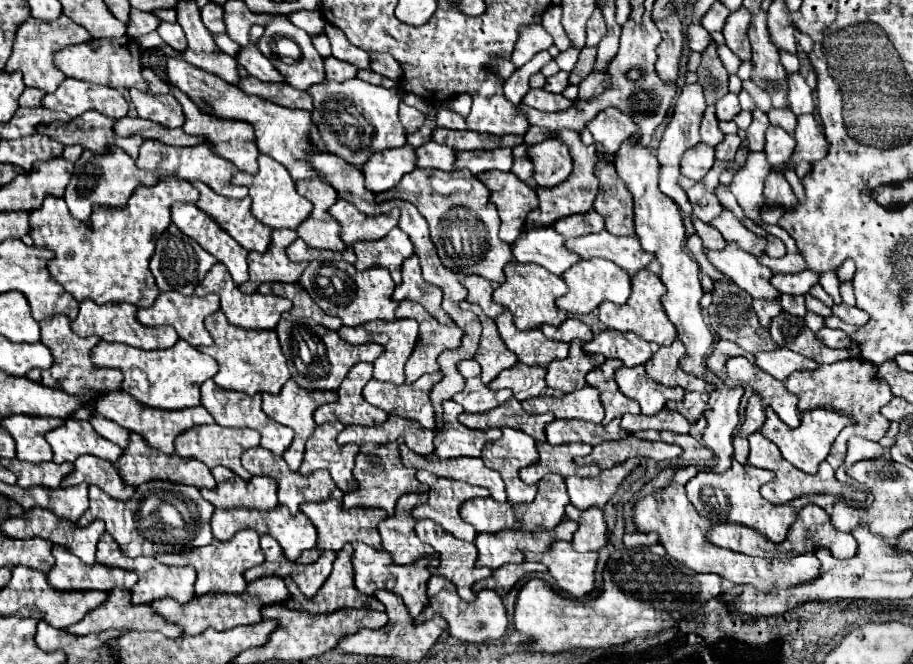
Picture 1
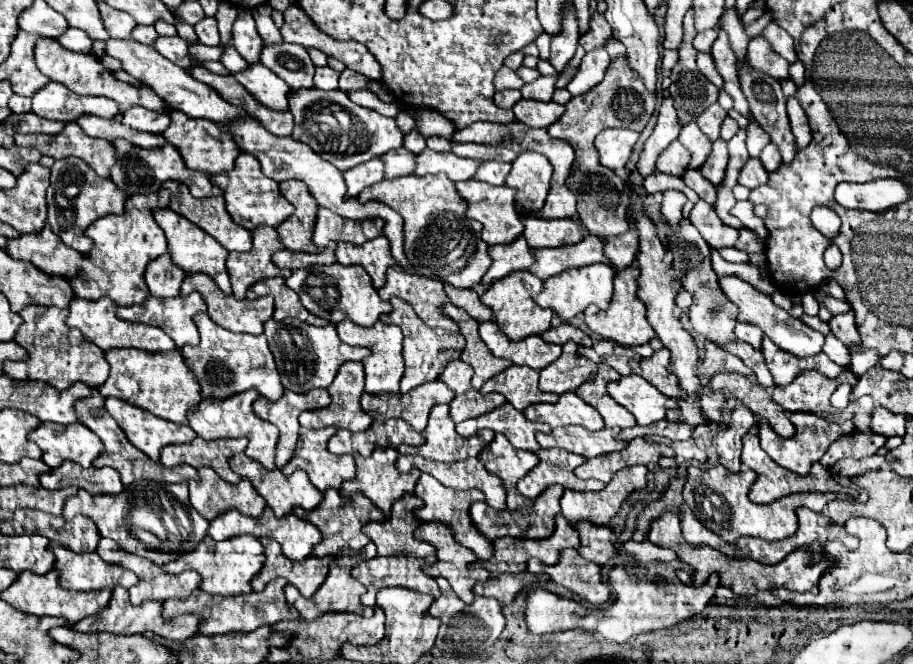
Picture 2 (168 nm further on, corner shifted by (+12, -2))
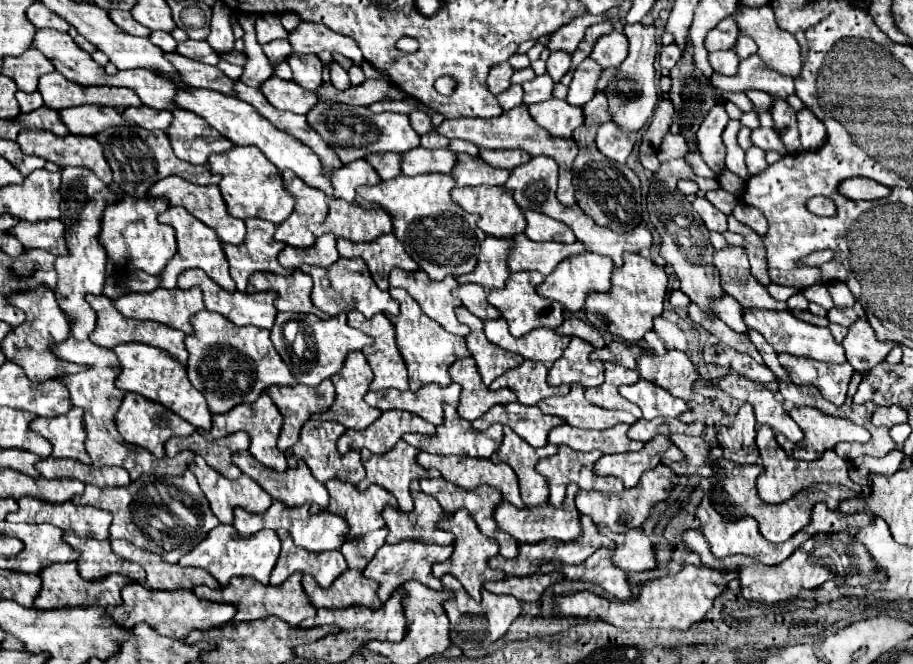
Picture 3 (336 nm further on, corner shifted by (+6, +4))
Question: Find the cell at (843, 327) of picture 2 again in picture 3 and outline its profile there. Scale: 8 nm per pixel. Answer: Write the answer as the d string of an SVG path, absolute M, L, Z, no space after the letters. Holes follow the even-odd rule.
M856 320L850 326L848 336L844 338L842 346L846 348L846 356L852 368L864 376L866 372L870 372L876 364L880 364L886 358L886 354L892 350L894 344L880 342L872 326L868 324L868 320Z

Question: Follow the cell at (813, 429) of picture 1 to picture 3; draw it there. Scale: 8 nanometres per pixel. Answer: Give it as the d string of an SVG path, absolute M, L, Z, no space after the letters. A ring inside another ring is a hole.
M808 406L806 408L792 408L788 414L802 428L804 440L794 444L786 436L782 436L782 434L778 434L776 438L778 438L778 444L786 450L786 454L796 458L796 460L812 462L812 460L820 458L824 450L834 448L838 442L868 442L870 440L870 432L866 428L860 428L860 426L852 424L850 420L844 420L844 418L838 418L838 416L828 416L828 414L824 414L824 412L816 410L816 408L808 408Z

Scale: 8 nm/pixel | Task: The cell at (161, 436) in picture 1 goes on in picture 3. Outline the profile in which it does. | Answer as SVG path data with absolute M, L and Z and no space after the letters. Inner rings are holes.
M126 394L114 420L116 420L116 428L118 428L120 436L126 442L144 448L144 450L148 450L150 454L154 454L158 458L164 456L164 442L168 438L172 438L172 436L190 436L192 432L196 432L196 428L192 428L184 418L176 416L174 412L168 412L168 408L164 408L156 402L150 402L140 394Z

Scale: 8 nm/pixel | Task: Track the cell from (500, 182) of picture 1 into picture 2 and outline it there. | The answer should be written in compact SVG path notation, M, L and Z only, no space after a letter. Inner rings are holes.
M462 180L456 184L460 196L468 202L468 212L466 212L466 218L470 220L478 220L484 228L482 228L482 240L490 246L494 244L506 244L506 242L512 242L514 238L518 238L524 230L522 222L520 222L520 216L516 212L516 202L514 202L514 196L516 196L516 190L502 184L502 186L494 186L494 184L488 184L488 182L480 182L480 180Z

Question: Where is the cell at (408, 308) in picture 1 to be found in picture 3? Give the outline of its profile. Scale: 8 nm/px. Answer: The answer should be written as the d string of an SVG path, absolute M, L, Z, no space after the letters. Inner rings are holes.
M390 288L388 292L400 304L400 314L398 316L390 316L390 322L396 328L396 346L398 346L400 354L402 354L404 362L406 362L406 368L408 368L410 390L416 392L418 388L422 388L424 384L430 384L430 382L436 382L440 386L448 386L452 382L450 374L448 374L448 368L456 360L470 356L470 352L466 352L464 338L454 336L454 334L446 332L444 328L440 328L438 322L434 322L432 318L428 318L420 310L418 302L412 296L408 296L406 290Z

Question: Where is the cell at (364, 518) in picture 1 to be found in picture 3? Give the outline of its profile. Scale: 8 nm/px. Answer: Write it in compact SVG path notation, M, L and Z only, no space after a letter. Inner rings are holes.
M328 480L324 486L330 492L328 512L344 516L348 520L350 538L362 536L370 530L384 528L382 510L386 506L398 507L396 498L378 484L368 486L364 492L340 480Z

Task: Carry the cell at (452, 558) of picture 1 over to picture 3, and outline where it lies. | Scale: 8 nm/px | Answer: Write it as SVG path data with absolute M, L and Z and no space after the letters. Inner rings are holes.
M458 510L454 512L452 516L446 516L442 522L440 522L440 528L452 532L456 536L456 542L454 542L454 554L450 558L450 574L456 576L462 586L466 588L466 592L474 598L474 600L480 600L480 590L482 590L482 584L492 578L492 570L488 566L488 560L498 556L498 544L494 538L488 538L484 536L476 522L472 520L472 516L468 514L468 510Z

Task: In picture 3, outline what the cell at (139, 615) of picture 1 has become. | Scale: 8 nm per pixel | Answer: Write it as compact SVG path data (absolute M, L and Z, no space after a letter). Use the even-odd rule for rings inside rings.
M132 584L122 589L122 606L106 608L108 614L124 628L134 628L140 622L150 624L160 634L168 638L186 638L192 630L208 630L220 624L226 624L234 618L234 604L216 604L208 600L200 600L192 590L172 590L172 592L152 592L140 584Z

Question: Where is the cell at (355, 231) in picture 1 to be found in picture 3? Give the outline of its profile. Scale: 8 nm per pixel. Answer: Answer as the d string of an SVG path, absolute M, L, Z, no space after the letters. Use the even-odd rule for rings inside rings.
M328 200L328 218L312 226L314 236L332 232L336 238L346 238L350 242L372 242L382 234L392 232L392 222L388 212L382 208L362 208L346 200Z

